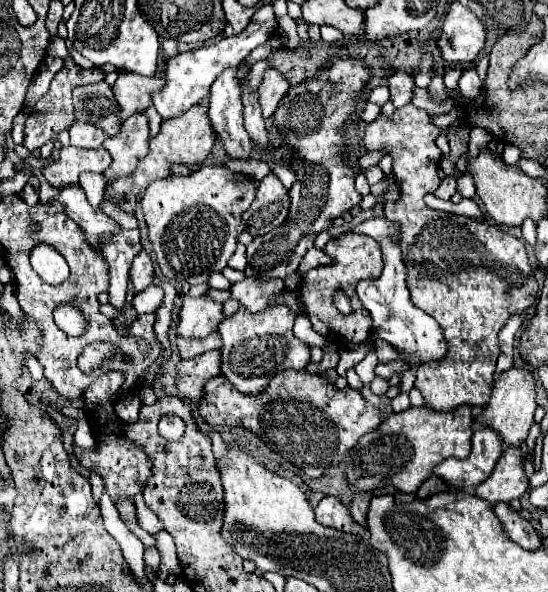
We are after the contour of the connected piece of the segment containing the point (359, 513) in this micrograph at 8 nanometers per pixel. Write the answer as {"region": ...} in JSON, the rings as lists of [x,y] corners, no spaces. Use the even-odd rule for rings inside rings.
{"region":[[[370,491],[354,493],[354,495],[352,495],[352,501],[350,501],[350,505],[348,505],[348,509],[350,509],[350,513],[352,513],[352,519],[358,521],[360,525],[364,525],[364,521],[366,521],[366,509],[368,509],[370,497],[372,497]]]}

